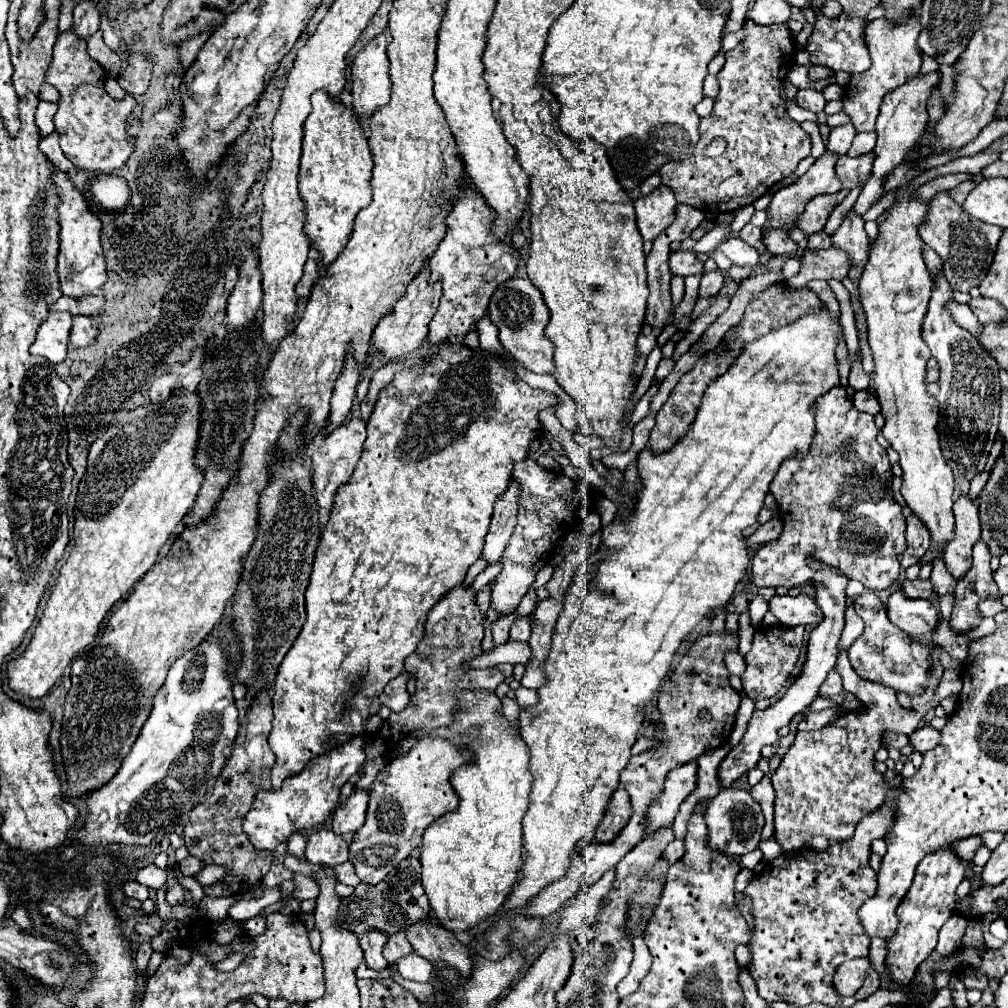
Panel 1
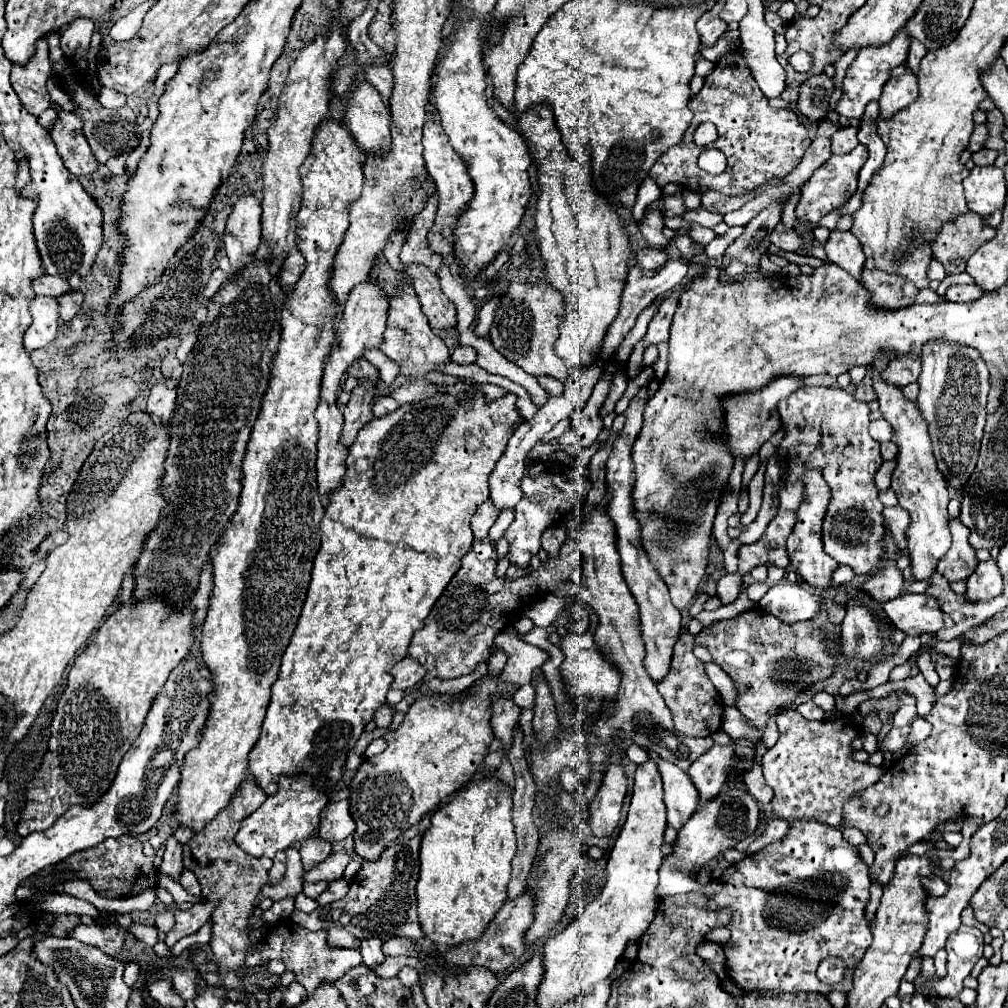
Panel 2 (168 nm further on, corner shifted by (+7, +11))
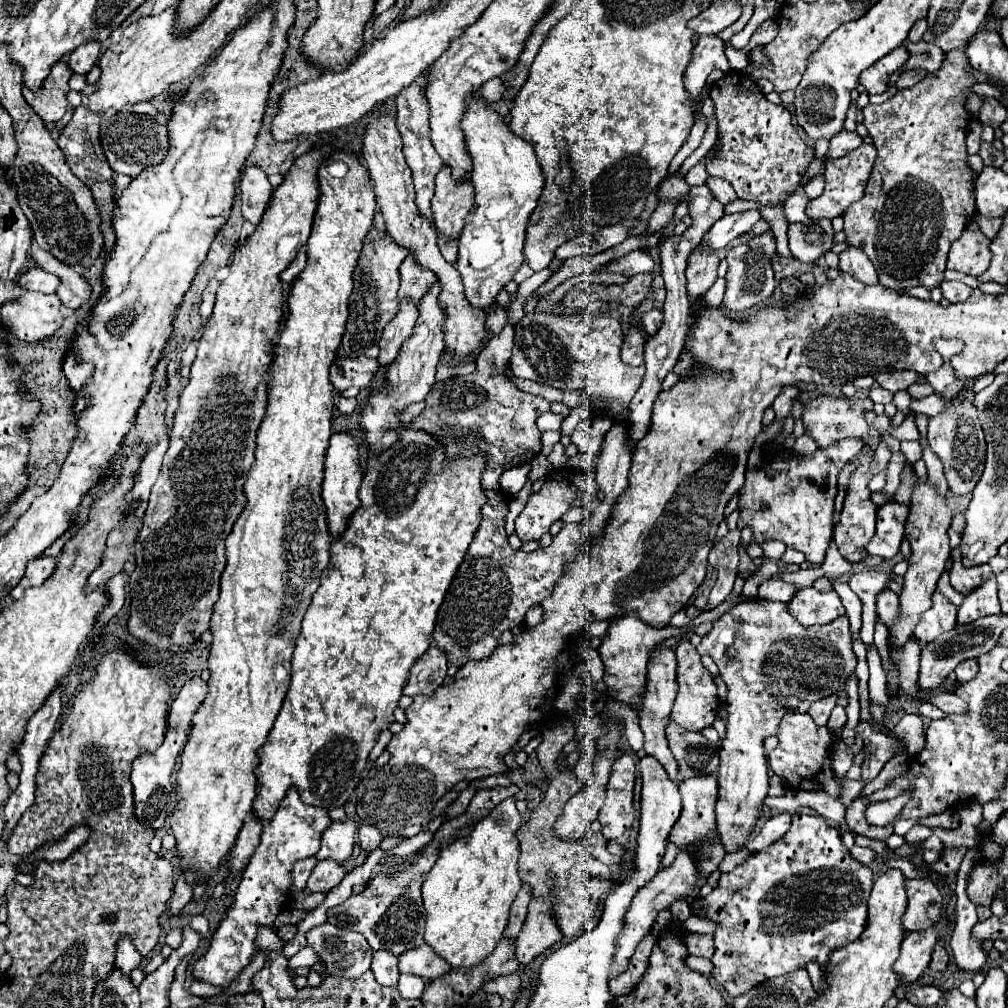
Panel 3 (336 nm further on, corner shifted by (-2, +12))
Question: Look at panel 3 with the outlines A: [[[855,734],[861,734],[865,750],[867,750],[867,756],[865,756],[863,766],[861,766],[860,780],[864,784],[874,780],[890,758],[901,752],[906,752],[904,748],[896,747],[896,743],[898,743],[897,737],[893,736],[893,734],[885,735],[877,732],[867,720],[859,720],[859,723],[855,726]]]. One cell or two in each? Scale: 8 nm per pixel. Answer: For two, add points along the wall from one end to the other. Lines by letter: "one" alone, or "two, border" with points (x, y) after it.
A: one

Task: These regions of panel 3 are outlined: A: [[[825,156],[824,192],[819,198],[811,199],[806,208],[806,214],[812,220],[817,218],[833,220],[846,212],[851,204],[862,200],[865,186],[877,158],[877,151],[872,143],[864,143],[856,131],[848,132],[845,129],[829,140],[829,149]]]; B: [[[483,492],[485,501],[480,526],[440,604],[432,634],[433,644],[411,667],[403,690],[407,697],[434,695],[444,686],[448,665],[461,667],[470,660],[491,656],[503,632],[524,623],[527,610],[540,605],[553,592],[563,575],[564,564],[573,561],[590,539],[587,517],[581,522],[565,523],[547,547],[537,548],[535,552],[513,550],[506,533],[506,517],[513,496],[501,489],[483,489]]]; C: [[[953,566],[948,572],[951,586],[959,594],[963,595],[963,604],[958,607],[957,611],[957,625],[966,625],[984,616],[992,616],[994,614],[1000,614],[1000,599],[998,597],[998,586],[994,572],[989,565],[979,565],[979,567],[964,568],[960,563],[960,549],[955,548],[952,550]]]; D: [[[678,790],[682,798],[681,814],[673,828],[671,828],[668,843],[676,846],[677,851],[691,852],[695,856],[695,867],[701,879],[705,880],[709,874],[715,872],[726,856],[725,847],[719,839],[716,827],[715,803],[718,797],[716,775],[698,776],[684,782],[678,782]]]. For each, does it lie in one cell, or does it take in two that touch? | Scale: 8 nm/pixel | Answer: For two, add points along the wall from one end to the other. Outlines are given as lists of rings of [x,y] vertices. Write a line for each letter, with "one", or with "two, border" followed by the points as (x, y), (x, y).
A: two, border (863, 143), (840, 157), (826, 159)
B: two, border (433, 644), (436, 644), (446, 654), (448, 664)
C: two, border (994, 577), (991, 576), (966, 597)
D: one

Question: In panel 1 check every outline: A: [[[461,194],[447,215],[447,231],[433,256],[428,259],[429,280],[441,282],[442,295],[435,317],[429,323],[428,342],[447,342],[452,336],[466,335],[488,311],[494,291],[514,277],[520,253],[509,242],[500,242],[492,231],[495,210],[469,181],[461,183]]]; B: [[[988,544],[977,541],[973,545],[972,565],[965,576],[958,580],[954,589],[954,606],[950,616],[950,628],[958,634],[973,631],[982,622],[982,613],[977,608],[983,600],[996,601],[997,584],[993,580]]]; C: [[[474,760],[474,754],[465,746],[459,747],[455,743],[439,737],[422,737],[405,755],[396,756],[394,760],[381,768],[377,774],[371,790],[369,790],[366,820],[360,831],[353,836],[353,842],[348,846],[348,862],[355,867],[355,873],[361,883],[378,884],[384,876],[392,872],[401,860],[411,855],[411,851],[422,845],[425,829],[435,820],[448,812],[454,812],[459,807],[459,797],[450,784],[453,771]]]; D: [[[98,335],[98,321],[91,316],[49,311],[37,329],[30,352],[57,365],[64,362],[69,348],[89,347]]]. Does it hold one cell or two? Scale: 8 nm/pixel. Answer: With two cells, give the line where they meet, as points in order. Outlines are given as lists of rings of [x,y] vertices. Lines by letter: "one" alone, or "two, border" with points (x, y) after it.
A: one
B: one
C: one
D: two, border (72, 316), (68, 338), (69, 347)

